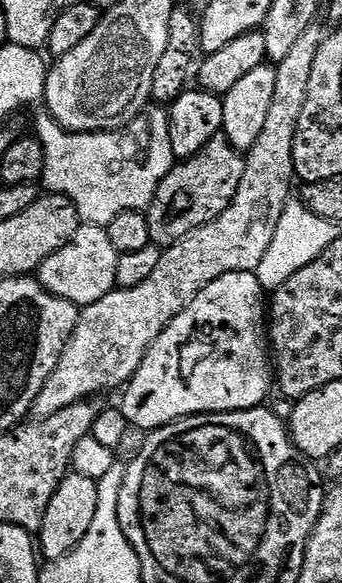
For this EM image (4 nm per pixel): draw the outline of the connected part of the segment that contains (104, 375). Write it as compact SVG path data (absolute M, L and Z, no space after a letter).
M312 27L298 39L295 47L287 55L287 59L276 62L275 68L275 99L267 114L259 139L244 154L245 170L243 183L239 183L239 191L235 199L211 223L199 227L179 239L174 245L168 246L159 259L159 267L139 287L130 289L116 288L108 293L99 303L91 303L80 310L77 326L55 367L55 371L43 383L43 391L33 401L31 410L34 418L53 415L63 407L71 407L80 401L96 398L96 393L104 389L124 386L135 375L141 366L145 352L153 346L155 339L159 339L161 332L193 302L195 295L203 291L215 279L228 273L252 273L259 267L263 255L267 255L267 247L271 247L271 239L275 239L275 227L279 227L279 219L283 219L283 211L291 199L289 193L295 189L295 174L293 171L293 152L295 151L295 131L299 127L299 115L303 115L303 103L307 103L307 83L311 80L311 67L315 64L315 55L319 51L323 40L323 33L317 27Z

